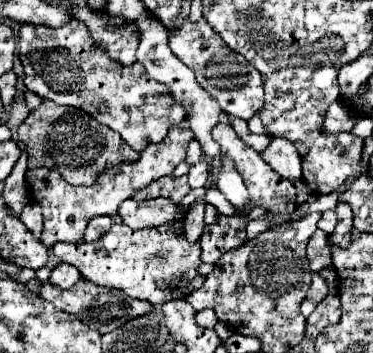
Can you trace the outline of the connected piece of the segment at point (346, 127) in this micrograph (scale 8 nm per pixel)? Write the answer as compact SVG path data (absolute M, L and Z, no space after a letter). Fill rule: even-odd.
M335 101L329 105L329 111L323 119L321 131L325 133L341 133L341 131L351 131L353 125L357 123L357 117L345 107L341 101Z

